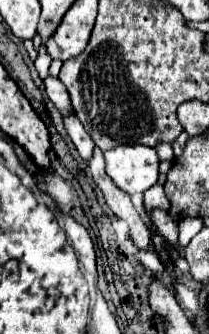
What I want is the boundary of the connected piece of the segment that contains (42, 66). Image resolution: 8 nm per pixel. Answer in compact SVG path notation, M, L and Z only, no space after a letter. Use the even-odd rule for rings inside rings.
M38 53L38 59L34 61L34 67L36 67L40 79L46 79L46 77L48 77L48 67L50 67L50 63L52 63L52 59L50 59L46 53Z

